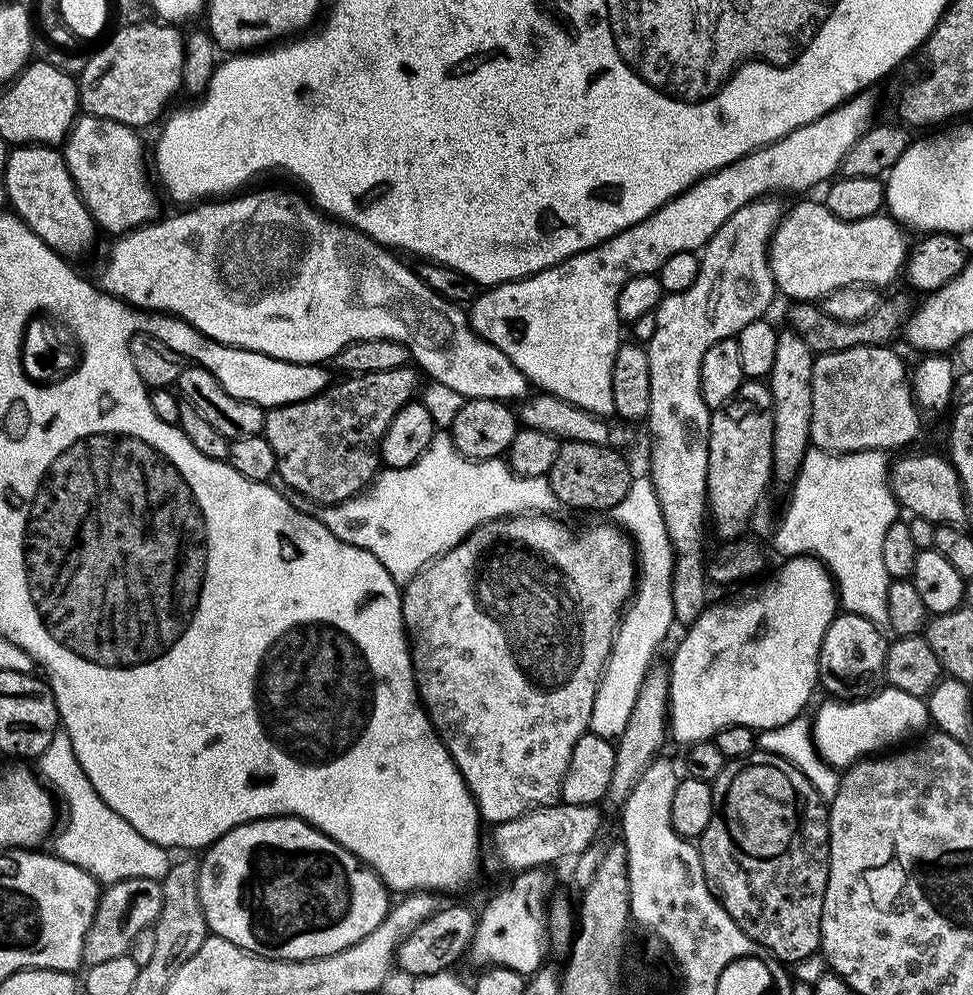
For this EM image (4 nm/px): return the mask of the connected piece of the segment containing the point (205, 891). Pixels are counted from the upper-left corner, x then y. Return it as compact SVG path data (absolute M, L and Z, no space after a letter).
M273 816L266 820L252 820L248 824L239 824L237 828L231 828L226 834L222 834L222 838L209 844L200 860L198 898L206 914L209 933L226 938L226 942L234 942L234 946L242 950L253 952L256 956L265 956L271 960L322 958L326 954L334 954L354 946L354 942L366 938L366 934L370 934L370 930L377 928L386 918L390 907L388 896L390 897L389 889L384 887L380 877L368 865L363 864L358 857L350 854L350 850L334 842L327 834L313 828L305 820L297 820L295 816Z

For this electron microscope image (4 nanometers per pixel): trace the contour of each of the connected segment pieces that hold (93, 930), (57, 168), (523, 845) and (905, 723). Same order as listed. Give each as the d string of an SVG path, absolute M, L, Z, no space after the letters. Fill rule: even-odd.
M126 878L117 884L107 885L100 893L100 905L94 922L86 934L84 964L110 962L110 958L129 955L134 938L142 930L153 927L162 914L161 881L150 878Z
M25 144L16 146L9 151L8 161L2 170L4 176L4 188L8 191L8 200L11 211L15 212L38 238L42 238L44 244L48 244L65 258L80 256L92 244L92 239L98 233L98 225L88 212L84 200L80 197L80 191L72 176L68 173L68 165L64 163L64 157L55 147L42 144Z
M557 802L547 804L544 808L533 808L531 812L522 814L513 820L507 820L495 825L492 831L492 852L500 859L500 864L504 868L509 868L509 873L526 872L530 868L540 868L548 866L544 864L556 864L559 860L571 861L580 856L597 843L596 835L600 832L600 811L601 809L594 804L586 806L574 806Z
M881 687L863 700L828 698L825 701L816 716L811 717L812 738L820 758L837 770L847 769L873 754L883 753L904 742L899 740L923 733L930 724L927 703L921 697L897 688Z

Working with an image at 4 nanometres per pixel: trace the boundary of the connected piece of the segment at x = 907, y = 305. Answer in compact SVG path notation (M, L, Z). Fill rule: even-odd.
M903 291L894 293L889 300L881 299L877 303L876 309L870 314L866 314L866 318L858 318L849 324L844 320L826 314L819 303L792 302L787 305L789 307L787 327L791 331L797 332L802 340L806 342L806 346L810 346L810 350L816 356L838 354L842 350L850 350L858 346L878 346L882 348L891 345L893 343L892 339L901 335L902 325L918 307L918 300L915 300L917 297L911 291Z

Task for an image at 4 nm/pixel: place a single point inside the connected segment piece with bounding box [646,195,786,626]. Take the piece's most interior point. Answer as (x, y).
(734, 287)

